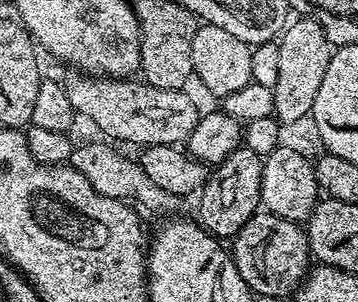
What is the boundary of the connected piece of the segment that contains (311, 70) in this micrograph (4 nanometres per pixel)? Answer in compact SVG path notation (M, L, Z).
M308 17L295 19L281 32L277 43L279 78L272 88L273 115L282 125L297 123L304 115L306 118L312 112L315 97L319 94L319 84L323 82L323 73L327 73L327 65L334 53L334 48L327 41L327 33L323 33L319 21Z

